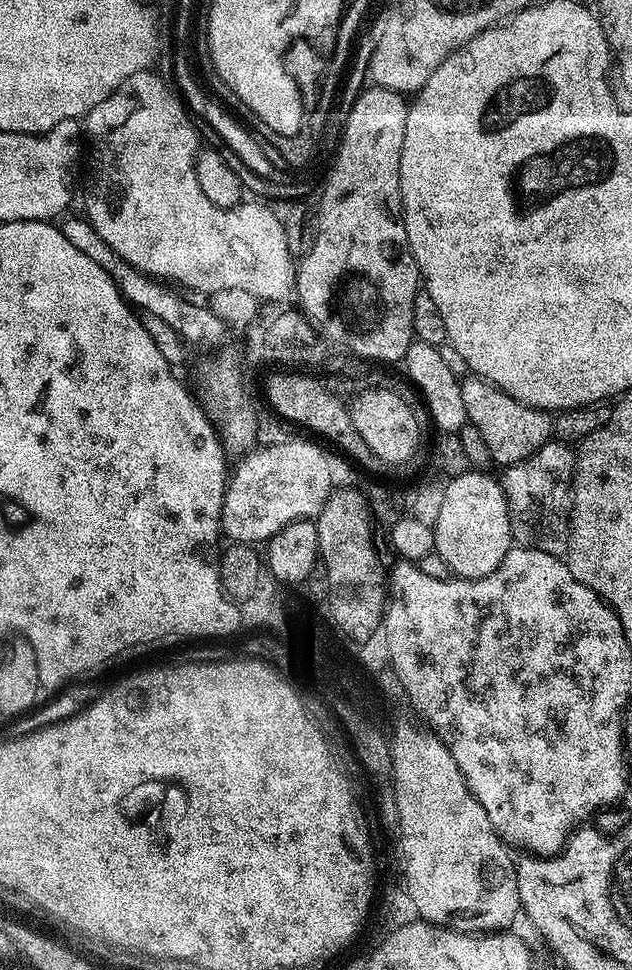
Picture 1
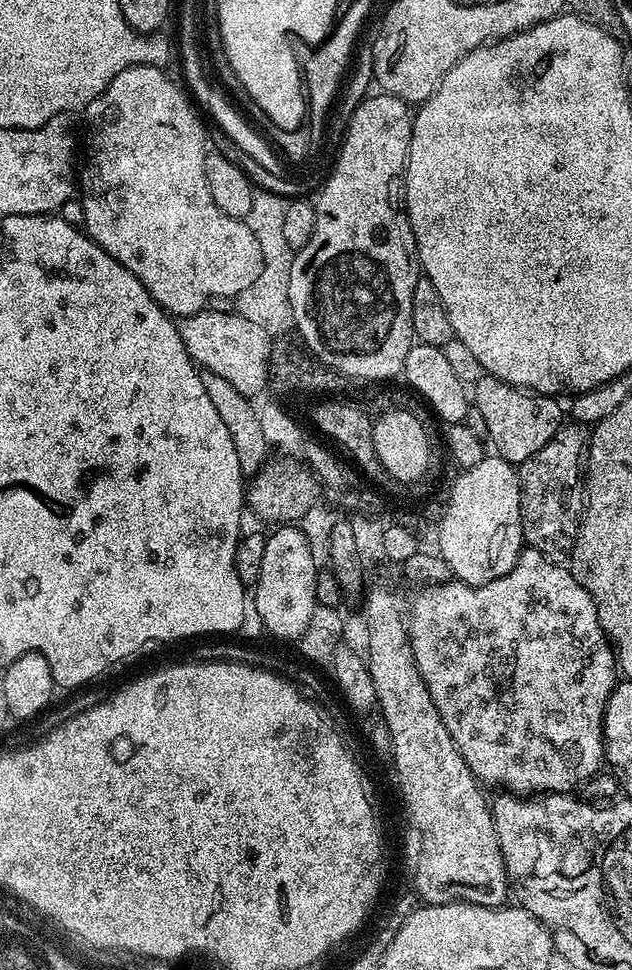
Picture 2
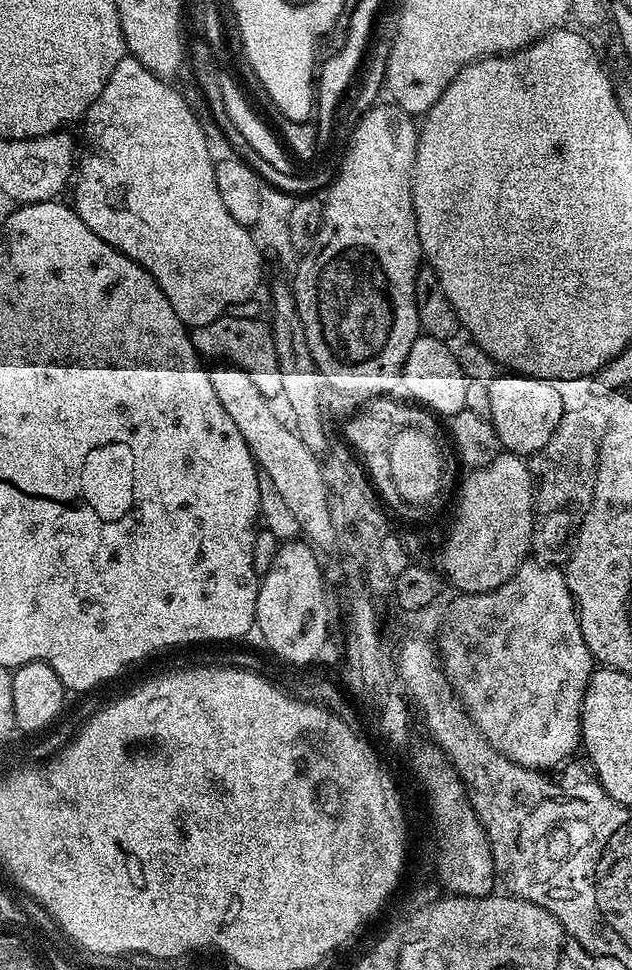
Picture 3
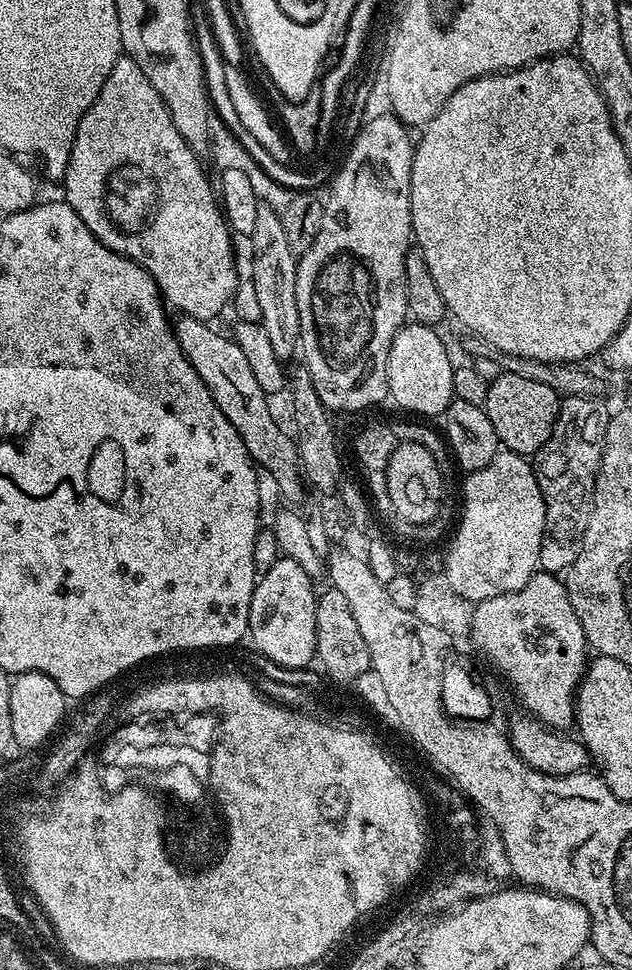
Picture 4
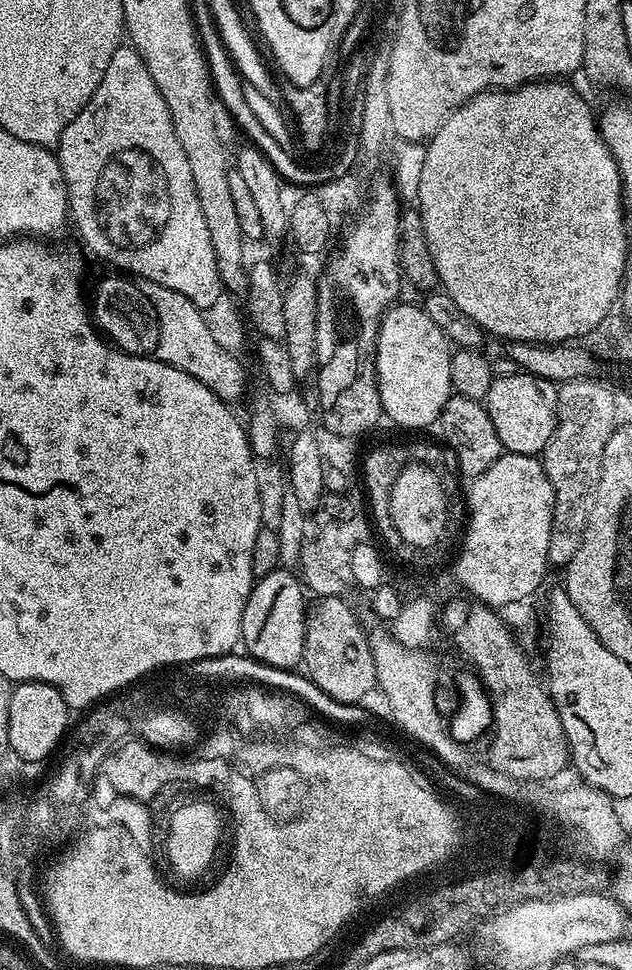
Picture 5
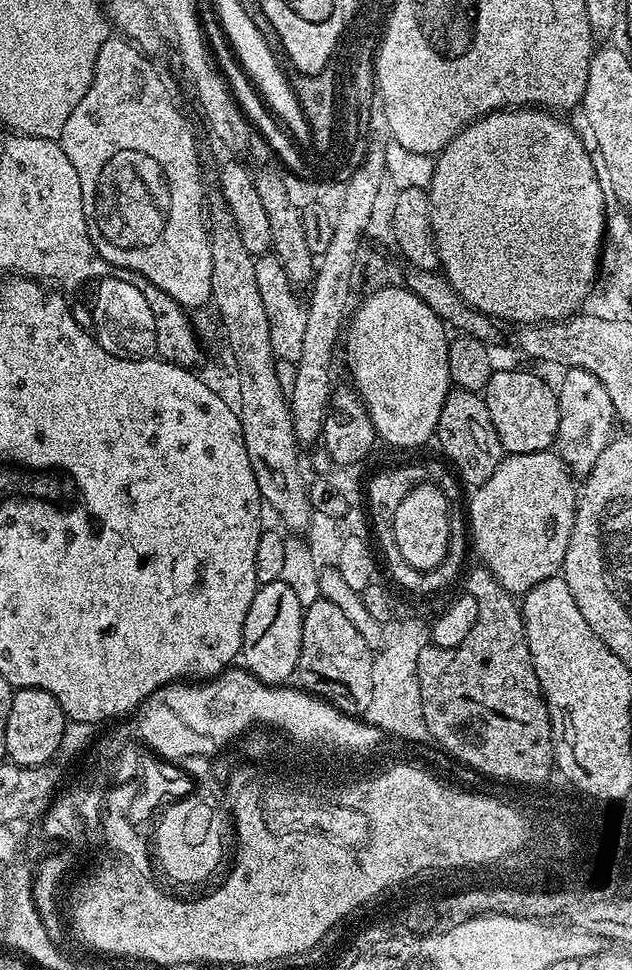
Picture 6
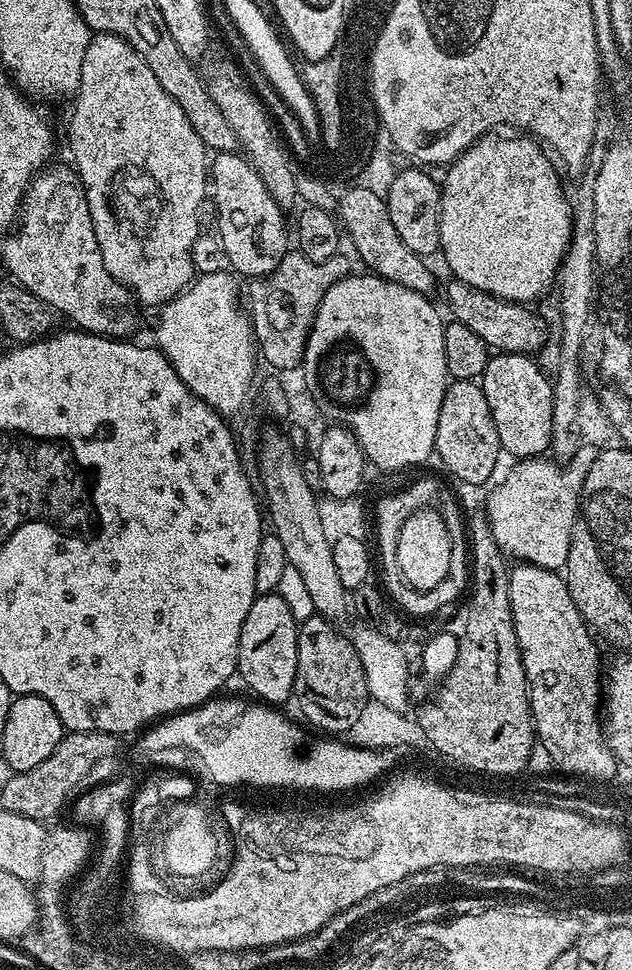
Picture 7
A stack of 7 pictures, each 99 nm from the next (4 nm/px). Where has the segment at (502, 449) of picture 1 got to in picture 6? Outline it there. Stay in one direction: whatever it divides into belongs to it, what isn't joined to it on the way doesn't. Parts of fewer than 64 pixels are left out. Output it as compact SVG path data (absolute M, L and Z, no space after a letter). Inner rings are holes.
M508 368L505 372L493 371L482 395L486 410L490 410L490 422L494 422L494 430L498 430L505 453L517 456L547 452L555 445L560 417L556 390L546 386L532 370L519 372L516 368Z

